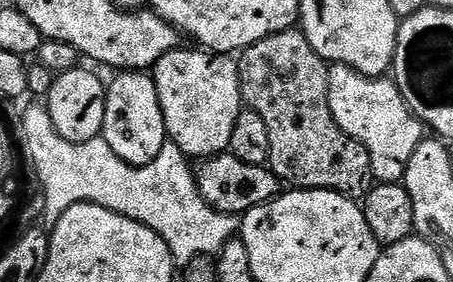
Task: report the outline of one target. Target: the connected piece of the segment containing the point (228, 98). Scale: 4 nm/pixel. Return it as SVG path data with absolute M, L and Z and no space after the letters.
M176 49L161 57L153 68L153 78L168 140L175 143L188 160L202 161L224 154L231 147L233 129L238 127L241 118L239 110L245 107L239 84L239 64L227 53L212 53L206 49L183 50Z

